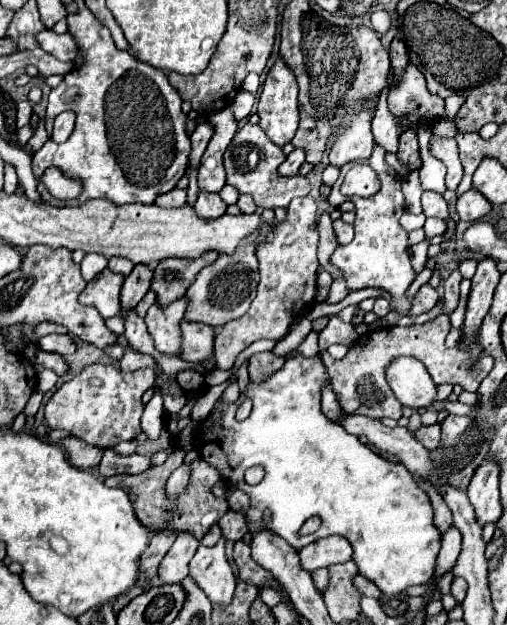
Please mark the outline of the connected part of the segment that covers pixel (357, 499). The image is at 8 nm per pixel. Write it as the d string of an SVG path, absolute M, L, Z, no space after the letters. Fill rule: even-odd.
M295 355L285 359L285 365L267 377L261 383L249 383L247 389L241 393L241 399L225 405L221 399L215 403L213 413L219 413L219 421L203 421L199 423L197 431L203 433L197 439L199 455L215 467L225 483L231 487L241 489L249 495L249 511L247 511L247 525L249 531L269 529L283 537L293 549L301 549L321 537L327 535L341 535L353 547L353 561L357 561L361 575L373 581L383 593L385 603L397 595L405 587L421 585L431 581L435 559L441 547L441 533L433 525L433 511L429 505L429 497L415 485L411 473L401 463L391 463L377 453L373 453L367 445L363 445L355 435L349 435L341 429L339 423L329 421L321 411L321 391L329 383L327 369L319 357L303 357ZM251 397L253 411L245 421L235 419L235 411L243 399ZM263 465L265 479L259 485L247 485L243 481L243 473L249 467ZM269 511L273 517L271 521L263 519L263 513ZM317 515L321 519L321 527L307 537L299 537L301 525Z

